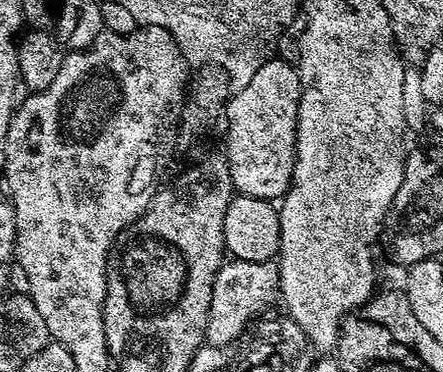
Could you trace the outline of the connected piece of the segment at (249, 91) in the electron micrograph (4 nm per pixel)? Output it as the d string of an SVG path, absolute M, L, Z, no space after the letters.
M271 57L260 69L256 69L256 77L248 81L248 85L237 88L230 96L230 102L224 112L226 123L226 148L224 154L230 172L232 185L239 195L260 197L271 201L281 200L290 187L290 178L294 172L294 154L296 153L296 129L298 128L298 110L302 96L302 81L295 64Z

